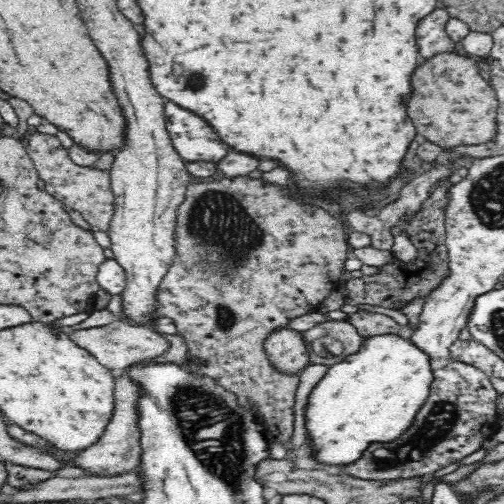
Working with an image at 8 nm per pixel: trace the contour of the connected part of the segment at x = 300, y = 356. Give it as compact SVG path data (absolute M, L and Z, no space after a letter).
M288 326L270 334L266 340L266 354L272 368L280 370L282 374L300 374L312 366L308 348L304 344L304 334L294 332Z

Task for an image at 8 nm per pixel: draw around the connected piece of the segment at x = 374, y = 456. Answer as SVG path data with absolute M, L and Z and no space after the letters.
M452 362L434 372L430 398L422 410L418 410L416 422L400 434L396 442L374 442L364 450L360 462L342 464L340 472L362 480L400 480L434 474L450 464L462 462L480 450L488 436L498 432L498 426L502 424L496 406L498 398L500 392L492 386L490 376L474 366Z

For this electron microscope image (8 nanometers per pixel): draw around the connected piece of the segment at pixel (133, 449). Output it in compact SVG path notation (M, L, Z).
M126 370L116 374L116 390L114 390L114 414L108 422L108 426L104 428L102 436L98 438L96 444L92 444L90 448L82 450L72 464L76 466L76 470L82 476L100 476L100 478L108 478L108 474L130 474L130 472L138 472L142 466L142 446L140 446L140 426L138 426L138 408L136 404L142 398L142 386L132 382L126 374Z

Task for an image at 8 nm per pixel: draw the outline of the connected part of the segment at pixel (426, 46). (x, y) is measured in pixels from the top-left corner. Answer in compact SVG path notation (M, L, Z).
M442 8L430 12L428 16L420 20L418 30L416 30L420 56L434 58L436 54L446 54L454 50L456 42L446 32L448 20L450 20L450 14L448 10L442 10Z

